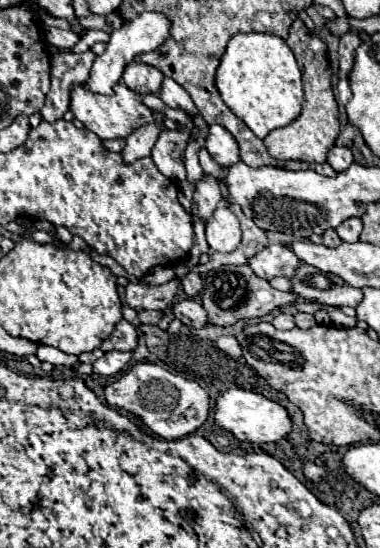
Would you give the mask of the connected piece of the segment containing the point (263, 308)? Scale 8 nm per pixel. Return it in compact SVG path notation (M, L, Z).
M223 265L217 269L211 269L205 275L205 285L201 291L201 303L209 313L209 323L229 327L235 325L241 319L257 319L281 305L289 305L299 301L299 297L291 297L287 291L277 291L269 285L269 281L257 277L249 265Z

